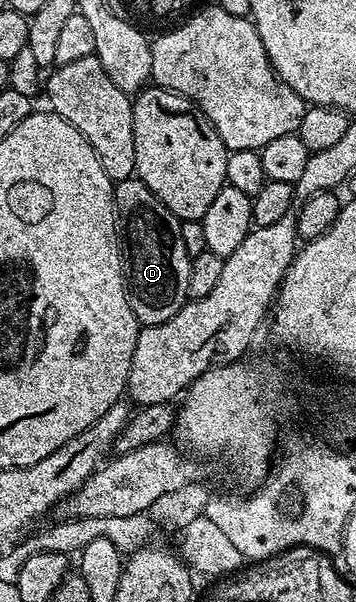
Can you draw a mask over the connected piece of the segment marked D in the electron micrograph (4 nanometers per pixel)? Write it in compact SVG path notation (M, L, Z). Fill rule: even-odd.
M137 176L117 182L114 211L118 239L122 246L122 271L126 275L126 294L136 319L143 326L164 323L176 315L190 297L188 271L190 256L181 235L182 222L148 191Z

